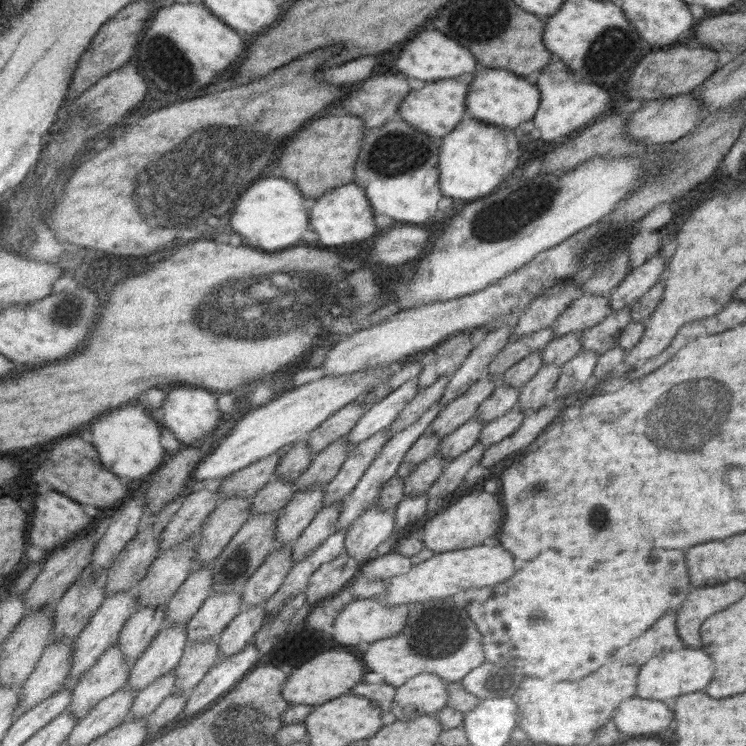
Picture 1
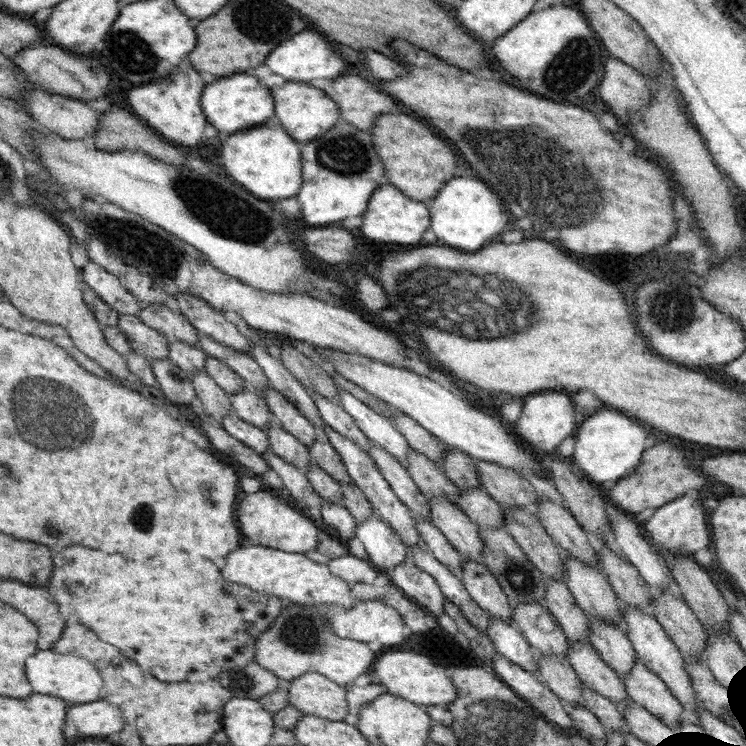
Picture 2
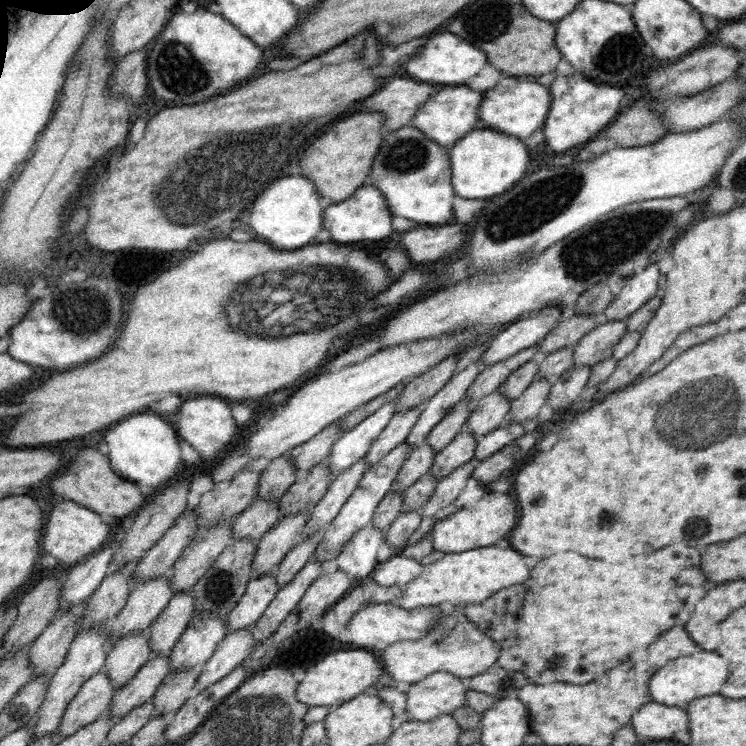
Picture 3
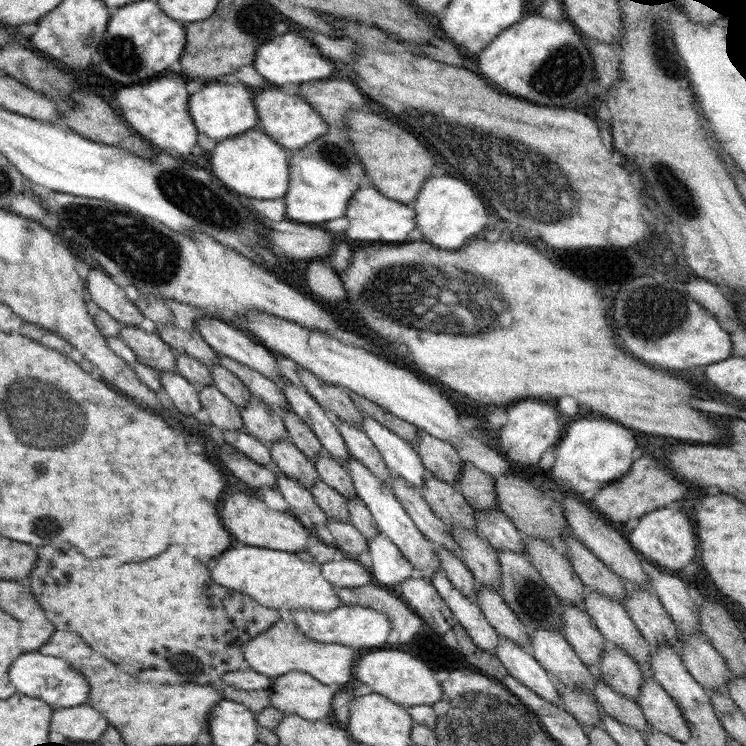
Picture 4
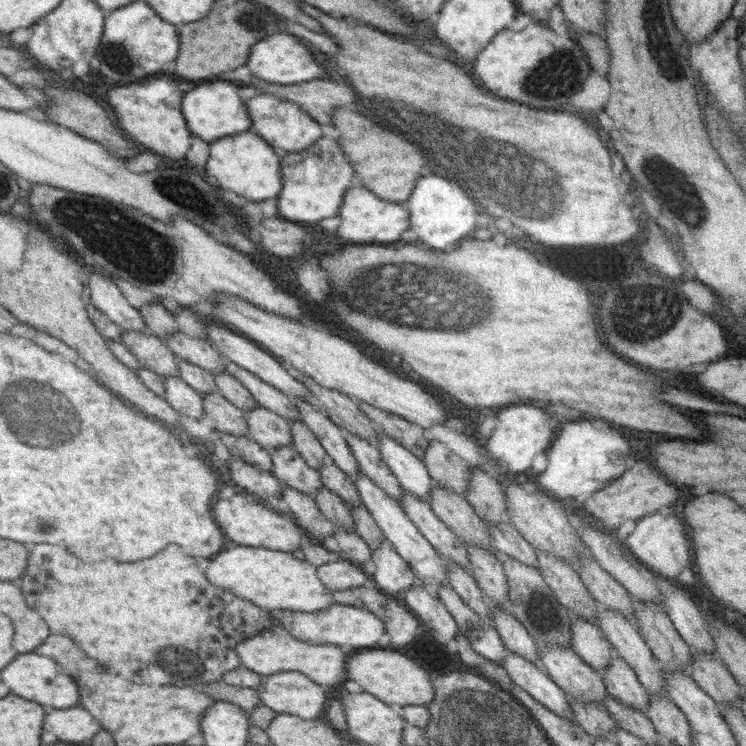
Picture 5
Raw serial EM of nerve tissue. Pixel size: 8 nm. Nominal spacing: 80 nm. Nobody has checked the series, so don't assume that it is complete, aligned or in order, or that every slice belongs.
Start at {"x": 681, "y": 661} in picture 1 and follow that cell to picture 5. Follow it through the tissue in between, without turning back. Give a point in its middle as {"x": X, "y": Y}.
{"x": 40, "y": 679}

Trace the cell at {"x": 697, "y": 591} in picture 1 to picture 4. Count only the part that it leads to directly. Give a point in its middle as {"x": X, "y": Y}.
{"x": 14, "y": 597}

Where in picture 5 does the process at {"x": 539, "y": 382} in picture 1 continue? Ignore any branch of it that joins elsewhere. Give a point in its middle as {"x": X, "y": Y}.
{"x": 228, "y": 420}

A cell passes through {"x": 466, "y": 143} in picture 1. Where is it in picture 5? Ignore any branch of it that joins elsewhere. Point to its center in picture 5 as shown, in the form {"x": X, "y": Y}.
{"x": 246, "y": 164}

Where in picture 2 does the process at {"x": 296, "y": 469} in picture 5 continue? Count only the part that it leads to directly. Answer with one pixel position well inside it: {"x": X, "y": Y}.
{"x": 289, "y": 448}

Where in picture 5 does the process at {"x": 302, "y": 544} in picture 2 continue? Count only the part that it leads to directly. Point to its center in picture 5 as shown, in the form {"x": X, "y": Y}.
{"x": 249, "y": 524}

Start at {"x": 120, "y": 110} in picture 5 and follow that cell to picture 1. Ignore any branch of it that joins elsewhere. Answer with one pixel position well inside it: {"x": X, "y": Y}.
{"x": 568, "y": 104}

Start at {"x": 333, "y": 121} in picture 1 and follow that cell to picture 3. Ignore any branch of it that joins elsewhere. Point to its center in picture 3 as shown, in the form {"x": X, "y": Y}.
{"x": 339, "y": 162}

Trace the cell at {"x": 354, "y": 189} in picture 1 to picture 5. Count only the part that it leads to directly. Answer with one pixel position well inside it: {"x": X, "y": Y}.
{"x": 365, "y": 219}

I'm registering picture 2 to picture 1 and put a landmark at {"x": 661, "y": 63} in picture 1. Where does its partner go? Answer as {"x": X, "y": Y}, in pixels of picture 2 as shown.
{"x": 84, "y": 63}

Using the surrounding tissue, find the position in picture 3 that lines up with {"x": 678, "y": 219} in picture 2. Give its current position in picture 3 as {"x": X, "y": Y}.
{"x": 67, "y": 219}

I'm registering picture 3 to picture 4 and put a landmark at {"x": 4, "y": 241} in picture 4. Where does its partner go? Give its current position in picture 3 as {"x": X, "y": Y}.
{"x": 741, "y": 241}

